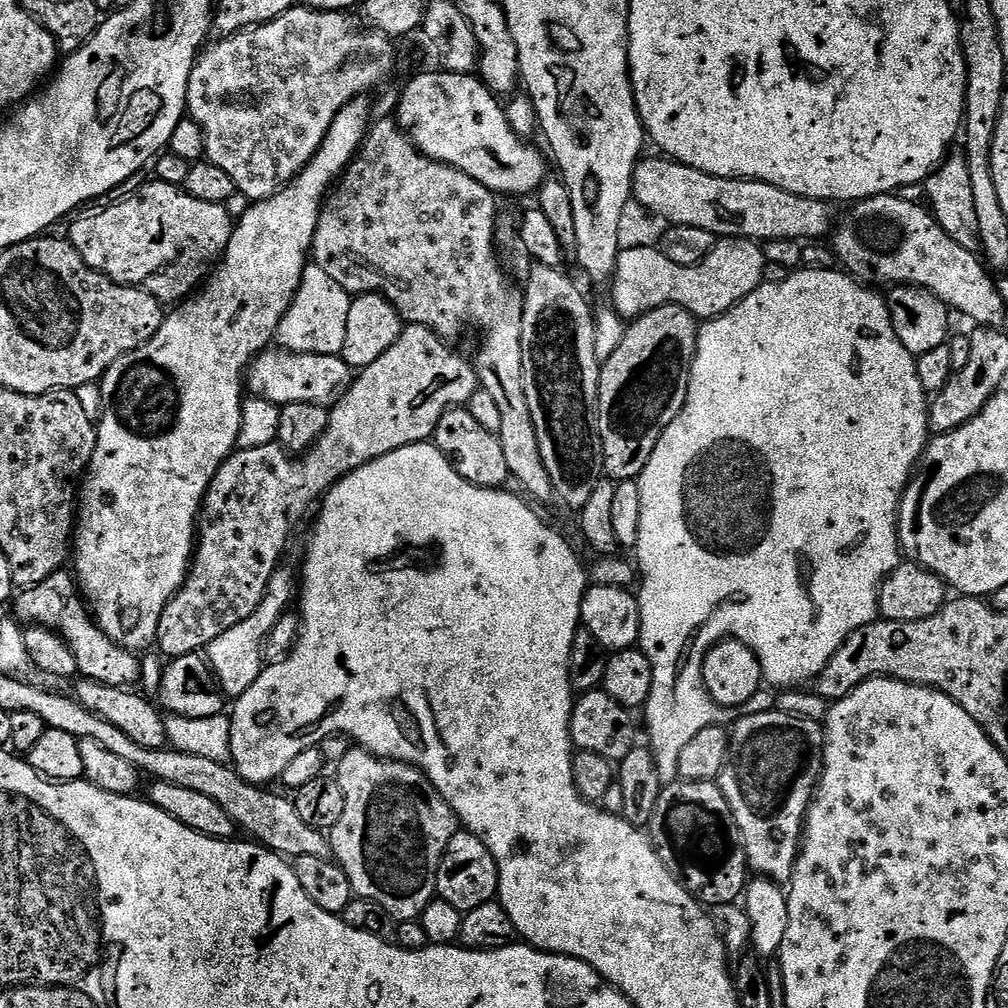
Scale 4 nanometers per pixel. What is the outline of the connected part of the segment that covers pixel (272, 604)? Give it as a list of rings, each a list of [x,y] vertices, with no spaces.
[[[277,567],[276,573],[270,578],[268,592],[262,598],[258,610],[250,614],[238,626],[230,626],[226,634],[218,634],[214,642],[210,642],[206,649],[206,659],[208,667],[212,670],[212,675],[218,685],[219,691],[228,698],[239,698],[254,686],[254,682],[260,677],[262,663],[266,656],[266,645],[268,635],[278,626],[278,622],[285,619],[288,603],[294,600],[294,585],[298,580],[298,572],[292,568]]]

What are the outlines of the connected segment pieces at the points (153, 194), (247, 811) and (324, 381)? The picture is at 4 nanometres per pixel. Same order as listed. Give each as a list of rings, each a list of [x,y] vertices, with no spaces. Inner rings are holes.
[[[153,179],[151,182],[142,185],[132,196],[128,196],[116,204],[111,204],[108,208],[101,208],[94,212],[93,216],[84,216],[81,220],[73,219],[71,221],[71,223],[73,222],[72,229],[66,233],[68,243],[72,244],[76,253],[83,258],[85,266],[99,272],[101,276],[107,276],[113,284],[123,284],[126,288],[141,288],[143,292],[148,292],[154,299],[161,302],[167,302],[167,300],[176,300],[172,302],[183,301],[193,295],[205,283],[206,277],[213,271],[214,265],[228,249],[234,227],[234,220],[228,216],[225,205],[198,202],[198,198],[194,198],[190,193],[184,191],[183,187],[167,184],[158,179]]]
[[[161,750],[151,753],[152,768],[156,771],[155,779],[162,784],[173,784],[182,790],[192,790],[210,798],[232,820],[237,829],[249,832],[253,841],[273,851],[278,856],[295,858],[297,856],[327,857],[330,852],[330,840],[321,829],[306,826],[298,815],[295,803],[284,796],[275,796],[263,787],[250,784],[237,774],[235,767],[227,763],[219,764],[201,756],[191,756],[175,750]]]
[[[265,350],[252,362],[246,373],[247,391],[253,397],[269,400],[283,406],[294,402],[331,406],[344,395],[354,379],[353,369],[348,367],[343,355],[316,356],[314,353],[295,355],[289,351]]]

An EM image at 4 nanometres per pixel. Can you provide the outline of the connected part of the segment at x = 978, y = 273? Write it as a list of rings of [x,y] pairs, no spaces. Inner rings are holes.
[[[885,194],[882,196],[871,196],[868,200],[861,200],[853,203],[852,208],[844,216],[844,221],[835,225],[834,231],[831,233],[830,241],[832,240],[832,248],[836,251],[836,256],[840,259],[839,267],[843,269],[847,275],[851,276],[853,280],[860,282],[863,281],[865,285],[872,286],[872,283],[877,280],[880,284],[888,284],[887,286],[911,286],[913,288],[923,288],[925,292],[928,292],[931,296],[937,296],[940,303],[947,306],[953,313],[961,312],[962,315],[976,323],[977,327],[985,328],[991,331],[1001,331],[1006,326],[1006,306],[1003,298],[998,294],[995,286],[992,284],[989,276],[986,274],[984,268],[985,265],[974,256],[974,252],[969,249],[958,246],[953,242],[947,234],[941,230],[938,226],[938,222],[933,218],[931,211],[923,203],[915,204],[912,200],[899,200],[899,195]]]

